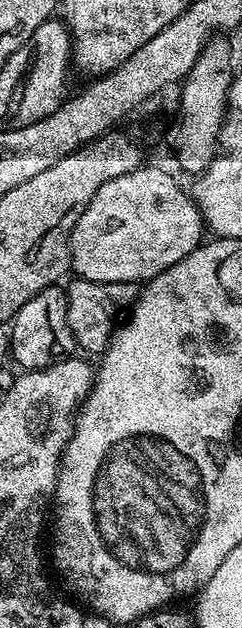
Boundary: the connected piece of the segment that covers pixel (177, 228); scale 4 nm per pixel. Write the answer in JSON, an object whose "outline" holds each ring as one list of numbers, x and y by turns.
{"outline":[[144,164,139,170,118,176,116,180,108,180,108,184,102,184,96,196,92,196,92,200,88,204,88,208,84,208,84,216,80,216,80,220,76,224,76,228,70,233,70,256,72,259,72,270,77,277,84,280,92,280,93,282,137,282,145,284,151,278,172,268,174,264,180,264,180,260,184,260,186,256,191,254,197,246,203,245,204,223,202,214,198,211,198,206,195,205,193,197,189,193,182,191,182,186,169,174,166,170,161,170,158,166,150,166]]}

